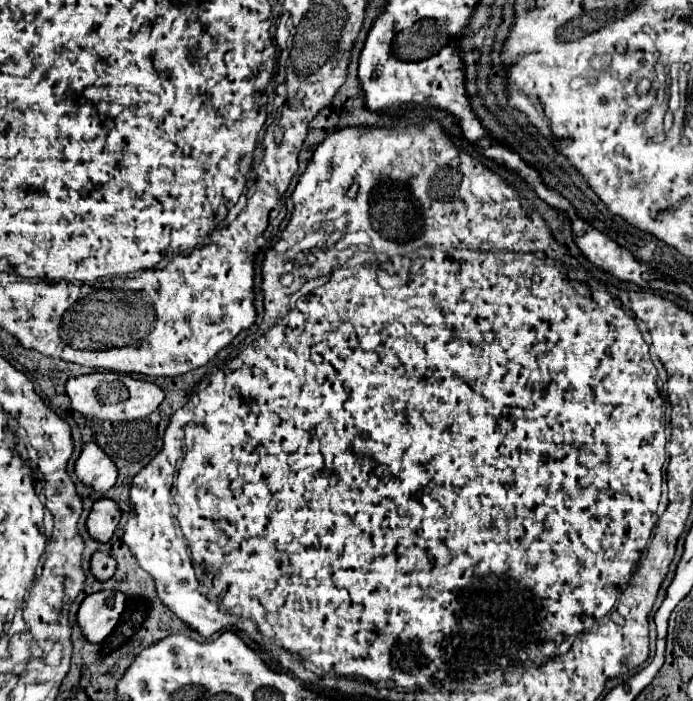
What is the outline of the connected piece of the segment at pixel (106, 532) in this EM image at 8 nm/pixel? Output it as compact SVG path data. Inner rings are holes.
M100 498L94 502L92 512L88 516L88 532L98 542L108 542L120 522L120 506L110 498Z

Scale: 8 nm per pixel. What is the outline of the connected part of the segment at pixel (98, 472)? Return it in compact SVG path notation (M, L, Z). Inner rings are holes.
M88 442L76 460L76 476L86 486L98 492L106 492L116 482L116 464L96 442Z

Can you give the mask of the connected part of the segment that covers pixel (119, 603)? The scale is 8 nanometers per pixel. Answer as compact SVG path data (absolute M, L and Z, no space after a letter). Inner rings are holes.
M102 590L84 598L78 610L78 622L90 642L102 642L118 624L124 612L126 596L120 590Z

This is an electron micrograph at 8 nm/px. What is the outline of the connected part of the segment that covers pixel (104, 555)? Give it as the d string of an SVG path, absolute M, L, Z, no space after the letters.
M94 552L92 562L90 562L90 570L92 570L92 574L100 582L104 582L104 580L108 580L108 578L114 576L114 572L116 572L116 560L108 552Z

